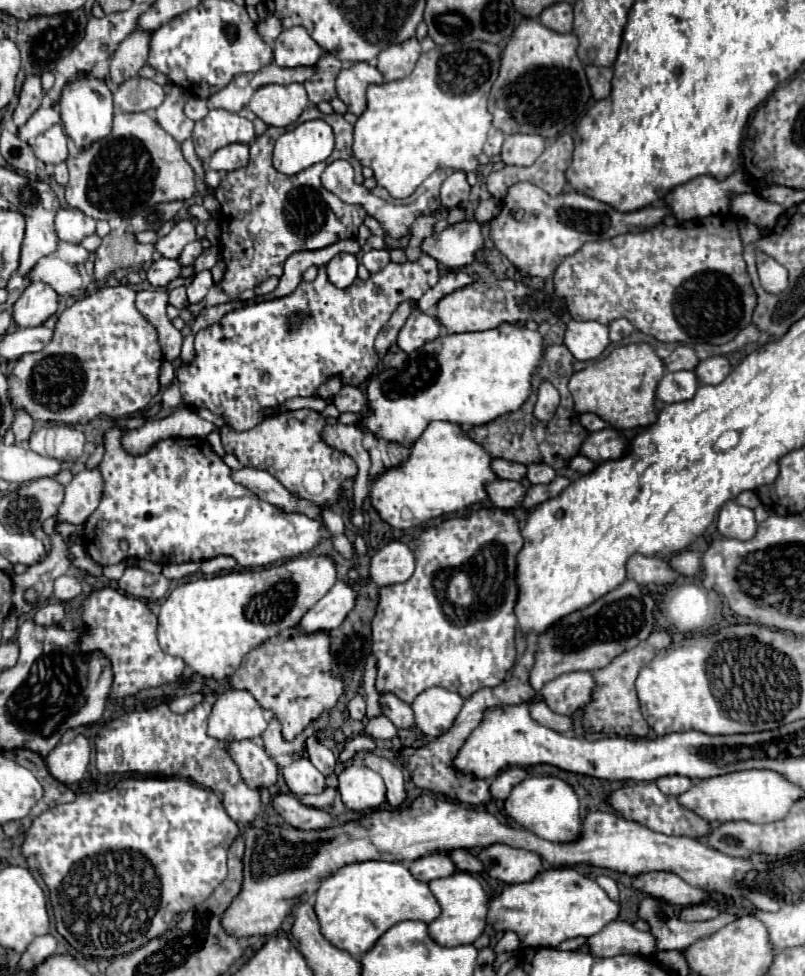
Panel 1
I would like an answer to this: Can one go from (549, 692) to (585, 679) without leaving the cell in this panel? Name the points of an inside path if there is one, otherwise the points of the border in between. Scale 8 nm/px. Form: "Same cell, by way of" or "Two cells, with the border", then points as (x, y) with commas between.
Same cell, by way of (557, 684)

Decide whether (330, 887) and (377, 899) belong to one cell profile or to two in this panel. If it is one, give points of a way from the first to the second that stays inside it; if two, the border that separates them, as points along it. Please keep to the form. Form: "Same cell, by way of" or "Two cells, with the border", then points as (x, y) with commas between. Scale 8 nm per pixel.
Same cell, by way of (346, 881), (359, 909), (375, 897)

